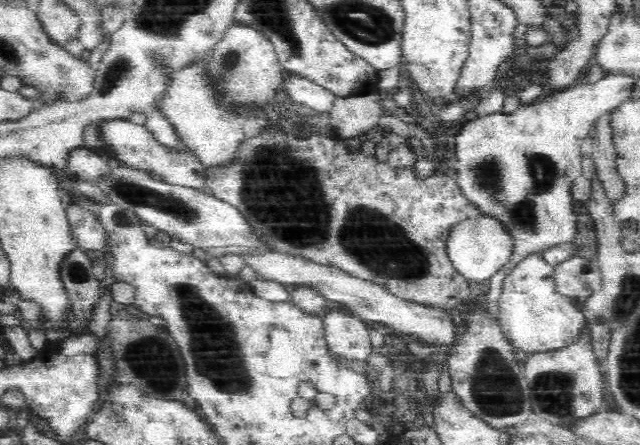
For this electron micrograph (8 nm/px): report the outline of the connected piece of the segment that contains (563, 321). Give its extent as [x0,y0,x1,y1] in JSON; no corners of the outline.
[497,252,585,354]

